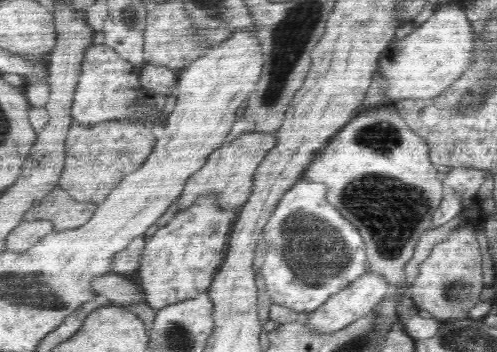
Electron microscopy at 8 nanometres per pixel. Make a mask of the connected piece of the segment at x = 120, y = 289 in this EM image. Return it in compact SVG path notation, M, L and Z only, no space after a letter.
M123 275L97 276L95 280L91 280L90 284L97 295L105 296L114 303L119 302L120 305L137 306L140 302L144 302L142 288L128 280L127 277L123 278Z

